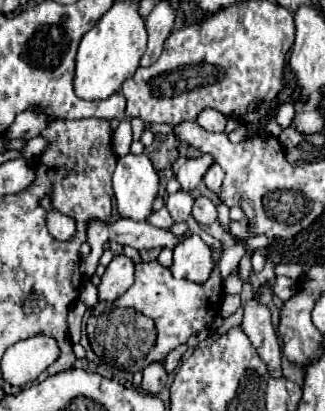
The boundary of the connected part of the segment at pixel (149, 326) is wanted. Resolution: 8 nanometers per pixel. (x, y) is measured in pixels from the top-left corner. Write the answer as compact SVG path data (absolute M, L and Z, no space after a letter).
M211 248L211 252L215 268L209 280L203 284L177 280L171 276L169 268L161 266L157 261L137 264L135 282L121 298L117 298L115 308L103 310L105 304L97 304L97 308L91 312L87 320L87 336L93 352L103 362L135 374L151 362L163 362L165 356L177 346L185 344L191 334L197 336L201 330L209 328L217 318L223 300L223 284L217 268L221 252L215 248Z

